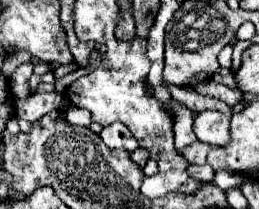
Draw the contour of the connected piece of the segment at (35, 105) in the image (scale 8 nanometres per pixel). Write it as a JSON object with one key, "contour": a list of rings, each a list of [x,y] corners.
{"contour":[[[58,92],[50,94],[32,94],[26,100],[16,100],[16,116],[28,122],[36,122],[52,110],[58,110],[62,104],[62,96]]]}

